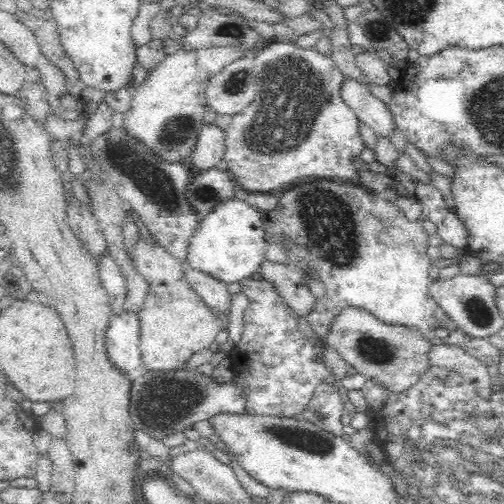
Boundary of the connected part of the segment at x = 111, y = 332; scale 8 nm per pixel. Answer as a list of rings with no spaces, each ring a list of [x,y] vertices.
[[[122,311],[110,319],[105,345],[112,362],[124,373],[141,369],[140,365],[140,319],[138,312]]]

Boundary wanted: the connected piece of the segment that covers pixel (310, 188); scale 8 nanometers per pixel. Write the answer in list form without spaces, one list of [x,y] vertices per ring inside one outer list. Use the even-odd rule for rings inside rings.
[[[308,180],[308,183],[281,193],[277,207],[271,212],[261,213],[261,218],[265,229],[264,240],[267,243],[289,244],[291,248],[295,246],[295,252],[299,246],[306,248],[306,256],[302,260],[299,257],[296,259],[296,269],[307,284],[318,281],[324,287],[324,294],[317,298],[315,309],[309,316],[310,326],[323,340],[330,334],[338,316],[344,310],[352,308],[370,313],[384,325],[416,329],[417,336],[431,344],[456,346],[488,368],[499,362],[500,349],[494,347],[488,339],[464,336],[456,323],[428,294],[428,272],[434,266],[427,255],[429,236],[417,226],[417,222],[410,222],[395,203],[390,203],[363,186],[340,184],[334,180]],[[437,328],[447,328],[450,336],[445,340],[437,339],[434,335]]]

